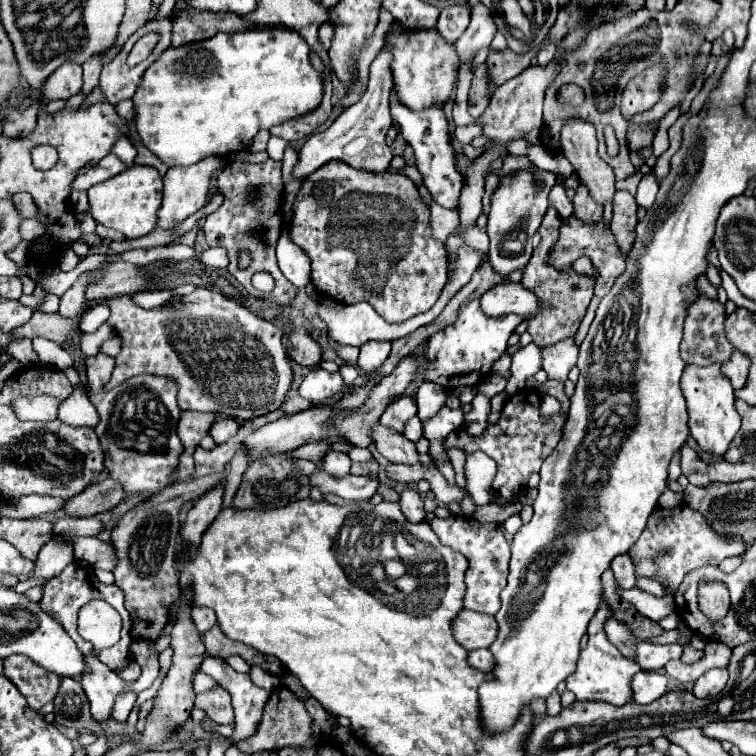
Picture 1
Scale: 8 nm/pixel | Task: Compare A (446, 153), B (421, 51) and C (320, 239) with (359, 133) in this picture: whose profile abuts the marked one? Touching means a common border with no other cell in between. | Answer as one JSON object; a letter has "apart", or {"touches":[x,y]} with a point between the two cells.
{"A":{"touches":[388,106]},"B":{"touches":[394,55]},"C":{"touches":[347,164]}}

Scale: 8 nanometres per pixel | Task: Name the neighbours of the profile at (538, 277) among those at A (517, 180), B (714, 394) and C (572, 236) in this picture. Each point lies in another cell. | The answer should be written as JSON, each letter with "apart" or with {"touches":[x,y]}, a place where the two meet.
{"A":{"touches":[542,218]},"B":"apart","C":{"touches":[552,246]}}

